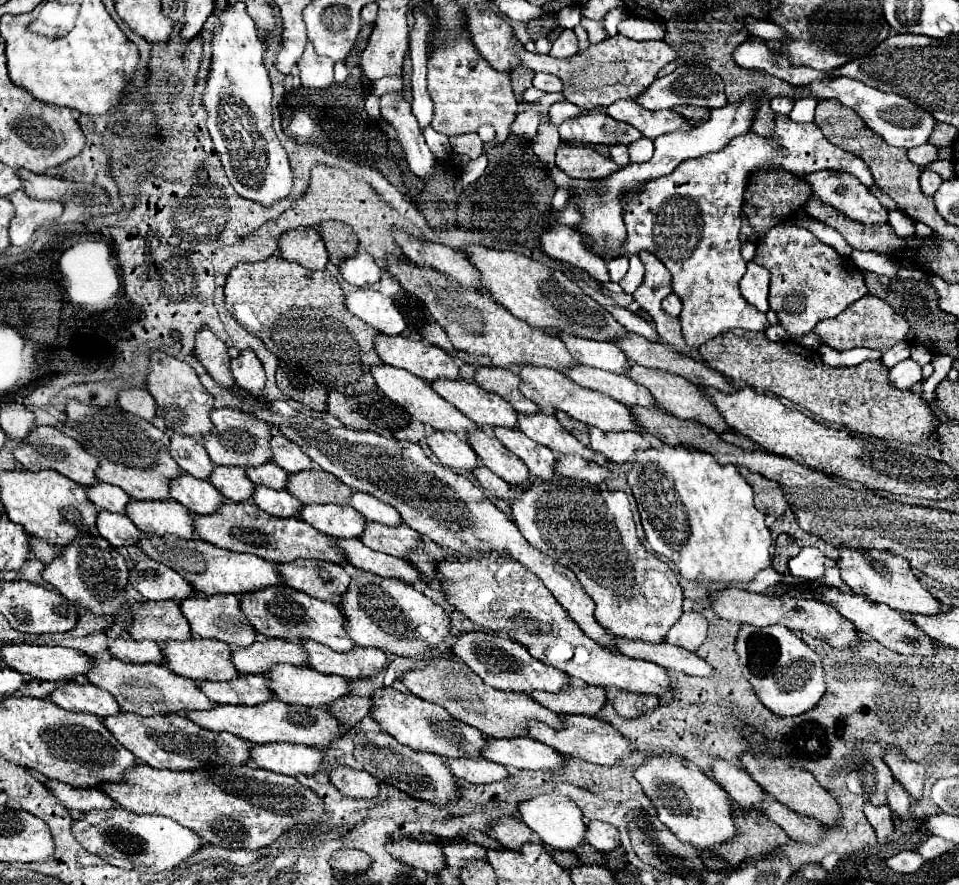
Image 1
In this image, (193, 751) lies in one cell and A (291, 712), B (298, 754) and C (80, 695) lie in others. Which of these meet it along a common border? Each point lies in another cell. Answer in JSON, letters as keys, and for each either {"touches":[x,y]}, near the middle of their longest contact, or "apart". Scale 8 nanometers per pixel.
{"A":{"touches":[216,731]},"B":{"touches":[249,753]},"C":{"touches":[110,714]}}

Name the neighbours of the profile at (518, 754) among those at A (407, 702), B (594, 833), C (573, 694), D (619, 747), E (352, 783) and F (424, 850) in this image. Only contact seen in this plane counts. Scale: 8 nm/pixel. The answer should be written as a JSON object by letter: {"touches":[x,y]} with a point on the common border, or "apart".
{"A":{"touches":[483,746]},"B":"apart","C":"apart","D":{"touches":[546,744]},"E":"apart","F":"apart"}

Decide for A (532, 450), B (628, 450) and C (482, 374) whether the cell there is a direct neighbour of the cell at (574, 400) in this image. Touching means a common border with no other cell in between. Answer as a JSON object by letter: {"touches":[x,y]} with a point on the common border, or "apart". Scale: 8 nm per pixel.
{"A":"apart","B":{"touches":[614,430]},"C":{"touches":[526,396]}}

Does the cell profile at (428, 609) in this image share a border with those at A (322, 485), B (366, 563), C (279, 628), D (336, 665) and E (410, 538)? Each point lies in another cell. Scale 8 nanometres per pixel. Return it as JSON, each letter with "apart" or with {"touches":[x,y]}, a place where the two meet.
{"A":"apart","B":{"touches":[386,576]},"C":{"touches":[343,627]},"D":{"touches":[373,647]},"E":"apart"}

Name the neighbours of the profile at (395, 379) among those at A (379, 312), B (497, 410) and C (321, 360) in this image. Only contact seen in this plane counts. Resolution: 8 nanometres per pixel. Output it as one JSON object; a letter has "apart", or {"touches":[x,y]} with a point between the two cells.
{"A":"apart","B":{"touches":[452,405]},"C":{"touches":[371,374]}}

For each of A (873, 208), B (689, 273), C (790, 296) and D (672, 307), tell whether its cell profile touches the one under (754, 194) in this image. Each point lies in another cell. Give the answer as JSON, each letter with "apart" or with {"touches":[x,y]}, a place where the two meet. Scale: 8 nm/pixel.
{"A":{"touches":[810,186]},"B":{"touches":[765,167]},"C":{"touches":[773,226]},"D":"apart"}

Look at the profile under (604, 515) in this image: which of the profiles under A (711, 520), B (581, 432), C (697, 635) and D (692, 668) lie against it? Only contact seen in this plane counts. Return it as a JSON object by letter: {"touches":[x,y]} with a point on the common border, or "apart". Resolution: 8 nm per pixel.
{"A":{"touches":[650,549]},"B":"apart","C":{"touches":[671,626]},"D":{"touches":[640,639]}}

